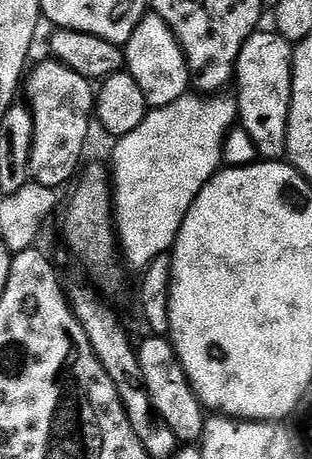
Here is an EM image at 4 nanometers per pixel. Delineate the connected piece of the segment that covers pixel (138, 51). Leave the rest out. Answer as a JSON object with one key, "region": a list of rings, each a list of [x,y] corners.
{"region":[[[144,16],[137,30],[133,30],[125,45],[125,68],[131,73],[137,86],[141,86],[151,108],[169,106],[169,102],[177,102],[177,98],[188,95],[191,71],[187,68],[187,59],[179,45],[179,39],[160,16]]]}

